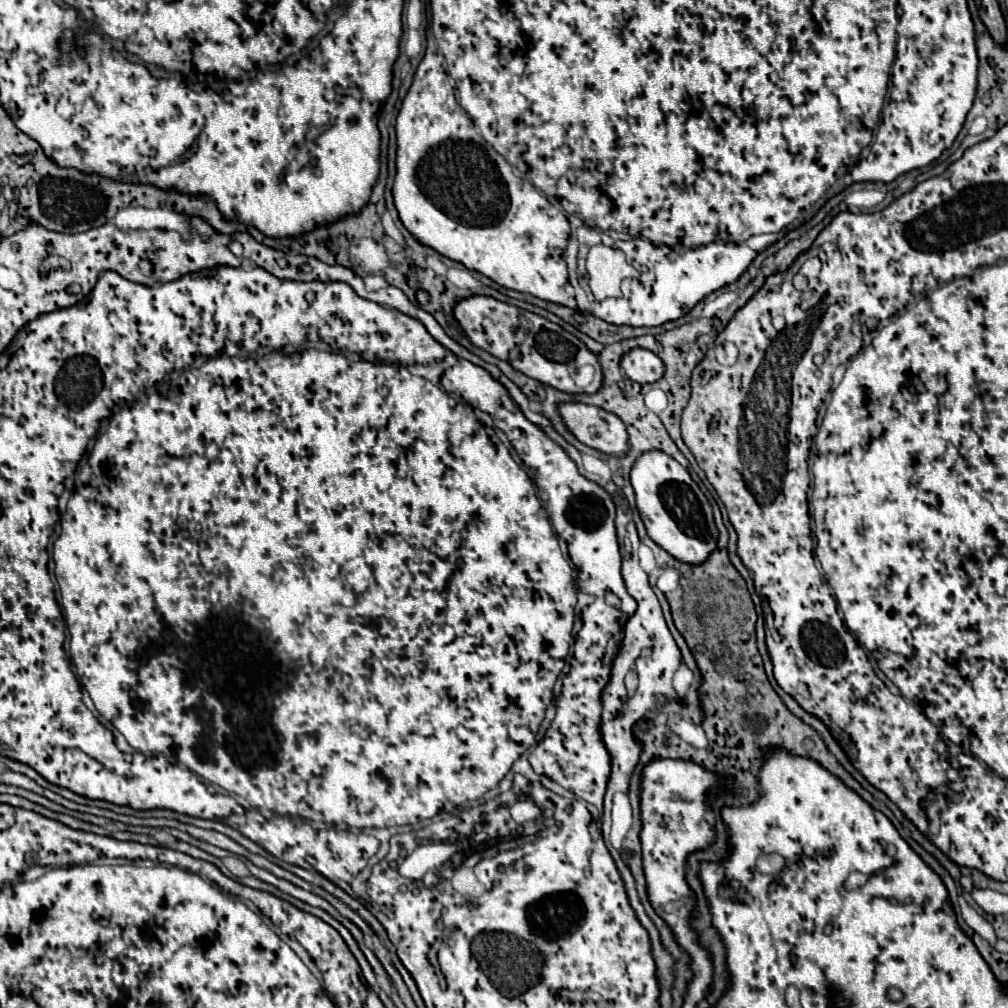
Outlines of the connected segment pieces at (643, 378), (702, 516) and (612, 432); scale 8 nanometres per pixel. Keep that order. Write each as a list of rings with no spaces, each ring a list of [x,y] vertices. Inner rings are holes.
[[[635,348],[629,354],[625,354],[621,360],[621,368],[633,382],[639,384],[655,384],[665,374],[663,360],[657,354],[643,348]]]
[[[659,450],[643,454],[631,470],[631,484],[635,490],[637,510],[653,542],[679,562],[691,566],[703,564],[715,552],[719,530],[713,520],[711,504],[679,462]]]
[[[561,404],[559,414],[567,428],[585,446],[609,456],[629,454],[627,428],[615,414],[585,404]]]

